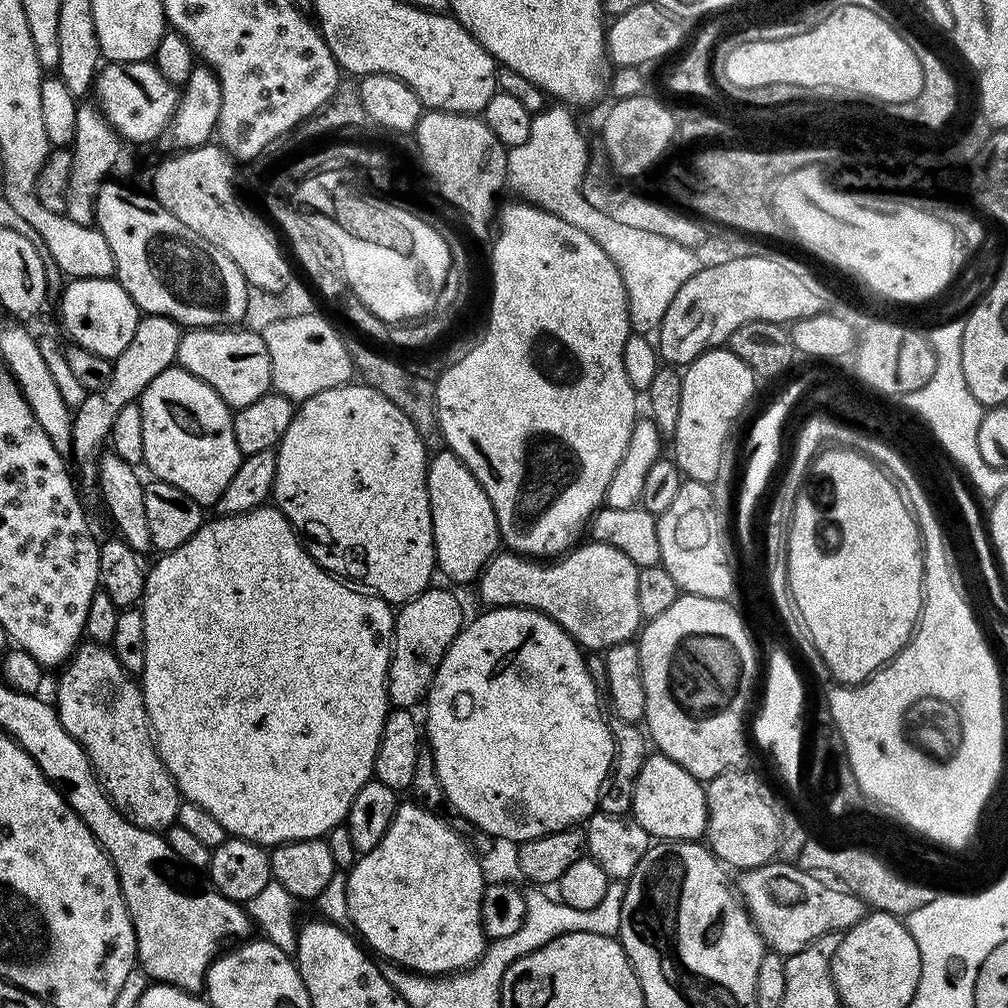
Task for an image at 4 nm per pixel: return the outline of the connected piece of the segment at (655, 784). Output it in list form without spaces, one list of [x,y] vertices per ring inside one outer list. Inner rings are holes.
[[[659,754],[649,755],[634,786],[631,815],[645,828],[649,837],[661,840],[699,841],[708,830],[705,785],[682,770],[678,762]]]

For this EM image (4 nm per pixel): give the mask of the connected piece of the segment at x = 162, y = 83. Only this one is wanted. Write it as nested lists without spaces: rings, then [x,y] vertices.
[[[139,60],[137,64],[118,64],[108,62],[96,73],[94,83],[94,100],[104,112],[104,117],[116,128],[116,133],[123,136],[129,145],[148,144],[151,140],[162,137],[169,131],[172,116],[175,114],[178,101],[177,85],[166,82],[156,68],[155,63]]]

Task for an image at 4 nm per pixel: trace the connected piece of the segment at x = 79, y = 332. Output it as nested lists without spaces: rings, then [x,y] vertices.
[[[114,278],[71,279],[64,287],[58,303],[60,316],[68,337],[96,356],[115,360],[128,346],[140,319],[140,311],[125,288]]]

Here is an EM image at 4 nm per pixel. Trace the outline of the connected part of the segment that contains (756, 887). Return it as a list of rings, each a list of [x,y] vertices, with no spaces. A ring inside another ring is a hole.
[[[795,863],[763,864],[760,868],[741,871],[739,876],[738,895],[744,901],[748,915],[756,923],[760,937],[771,951],[785,958],[802,950],[819,936],[827,932],[843,933],[854,923],[852,893],[831,883],[823,884],[819,875],[803,872]]]

